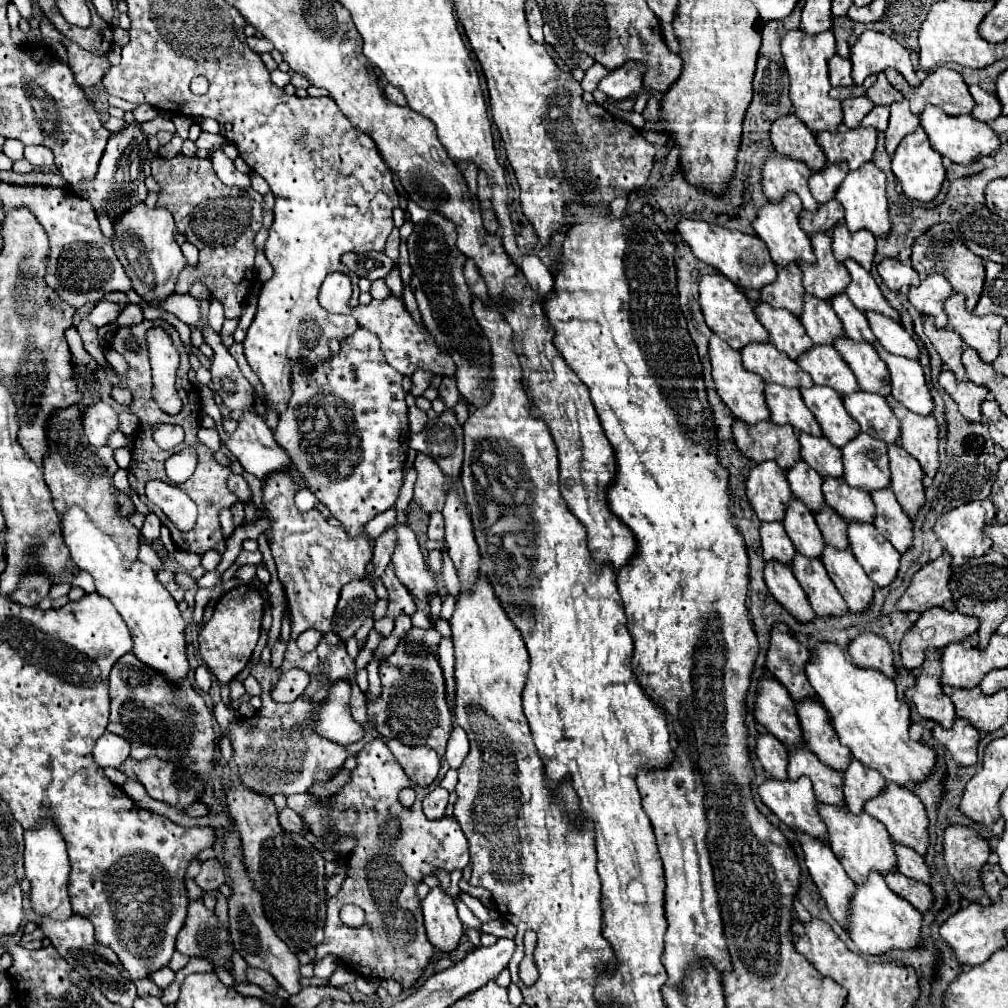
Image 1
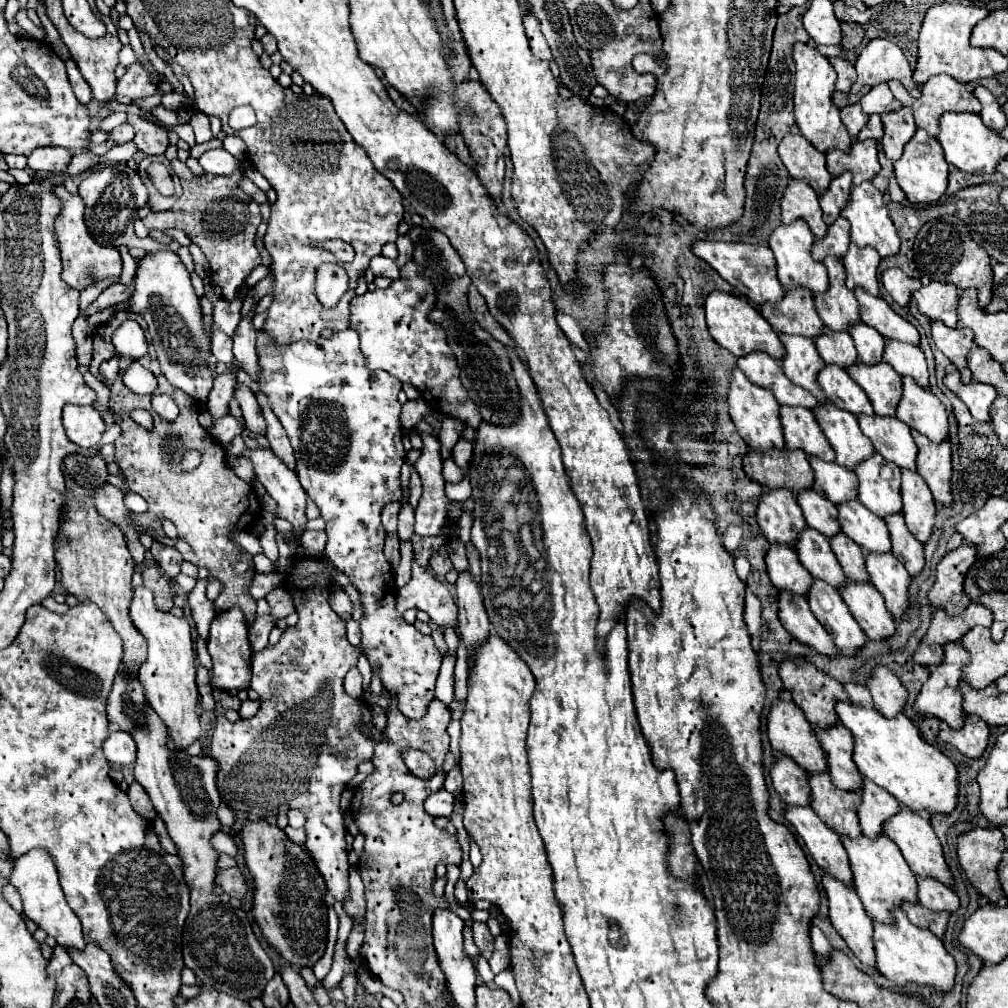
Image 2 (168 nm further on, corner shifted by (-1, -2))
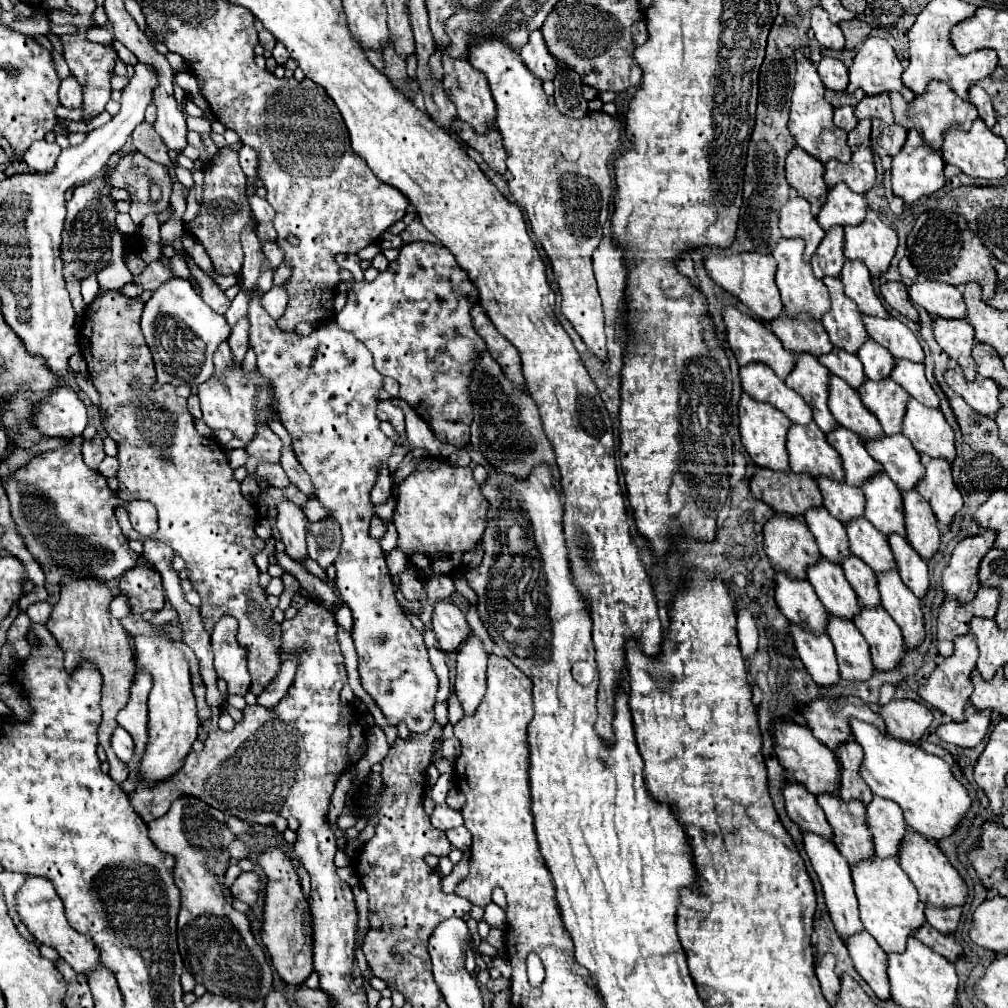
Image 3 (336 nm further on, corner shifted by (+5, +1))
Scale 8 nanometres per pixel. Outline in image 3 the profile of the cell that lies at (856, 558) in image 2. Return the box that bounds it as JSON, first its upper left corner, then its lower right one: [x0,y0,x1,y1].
[842,556,880,608]

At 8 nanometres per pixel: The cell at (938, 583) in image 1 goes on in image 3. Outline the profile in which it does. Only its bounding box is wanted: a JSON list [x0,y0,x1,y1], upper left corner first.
[942,530,994,604]

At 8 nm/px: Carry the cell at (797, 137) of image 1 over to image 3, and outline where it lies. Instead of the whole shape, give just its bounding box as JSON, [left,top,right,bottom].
[786,146,828,214]

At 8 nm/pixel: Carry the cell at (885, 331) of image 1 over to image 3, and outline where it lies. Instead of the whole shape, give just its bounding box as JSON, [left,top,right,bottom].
[892,360,940,408]

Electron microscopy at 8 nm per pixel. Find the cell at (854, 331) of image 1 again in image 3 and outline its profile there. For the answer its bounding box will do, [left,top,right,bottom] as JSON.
[858,338,894,380]

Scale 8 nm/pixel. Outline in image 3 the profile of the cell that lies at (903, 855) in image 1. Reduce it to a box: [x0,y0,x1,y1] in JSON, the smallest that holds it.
[926,906,962,934]

